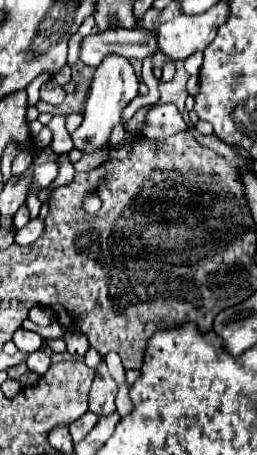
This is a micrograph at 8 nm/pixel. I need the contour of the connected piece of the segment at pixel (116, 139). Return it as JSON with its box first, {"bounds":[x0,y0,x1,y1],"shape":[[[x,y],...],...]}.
{"bounds":[108,124,126,149],"shape":[[[118,124],[112,130],[108,147],[110,149],[116,148],[118,145],[122,145],[125,140],[126,130],[123,124]]]}

